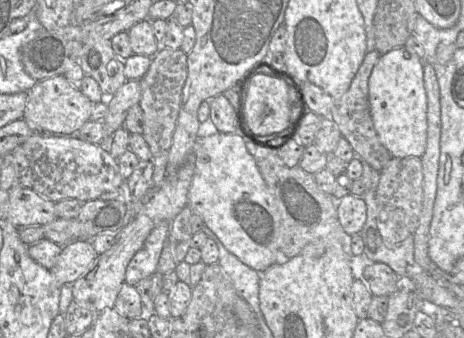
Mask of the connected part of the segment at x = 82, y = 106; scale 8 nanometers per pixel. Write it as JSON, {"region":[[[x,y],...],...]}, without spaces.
{"region":[[[64,75],[37,81],[26,93],[23,119],[34,133],[74,136],[90,120],[93,103],[79,89],[74,88]]]}

